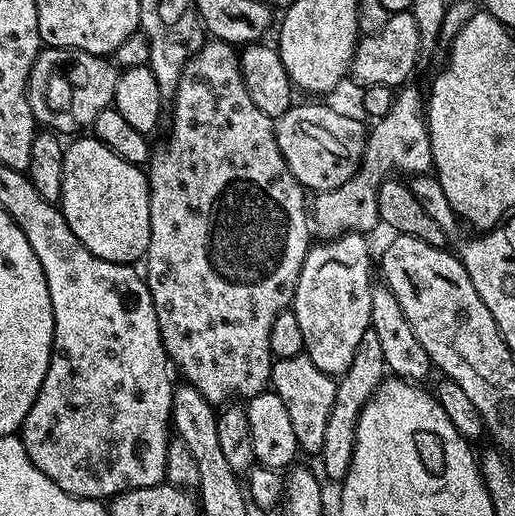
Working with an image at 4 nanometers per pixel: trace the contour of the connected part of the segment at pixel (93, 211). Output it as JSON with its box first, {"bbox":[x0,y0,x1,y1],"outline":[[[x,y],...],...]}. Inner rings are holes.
{"bbox":[60,138,151,265],"outline":[[[97,138],[77,139],[65,147],[60,208],[71,233],[95,257],[130,265],[144,260],[151,237],[149,181],[138,164],[123,161]]]}

